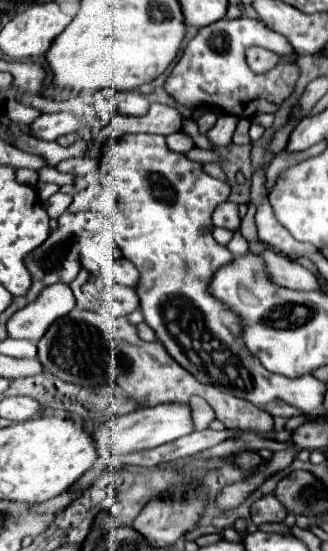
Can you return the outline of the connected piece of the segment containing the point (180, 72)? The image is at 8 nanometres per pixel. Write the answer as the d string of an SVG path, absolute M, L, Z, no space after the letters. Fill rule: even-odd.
M241 16L237 20L223 18L201 28L199 34L189 40L183 56L167 76L165 90L169 96L175 98L175 102L189 108L213 106L235 118L251 118L257 114L275 114L279 106L293 94L297 80L297 56L287 38L267 28L259 20ZM251 46L271 50L279 56L279 62L271 70L255 74L245 60L245 50Z

